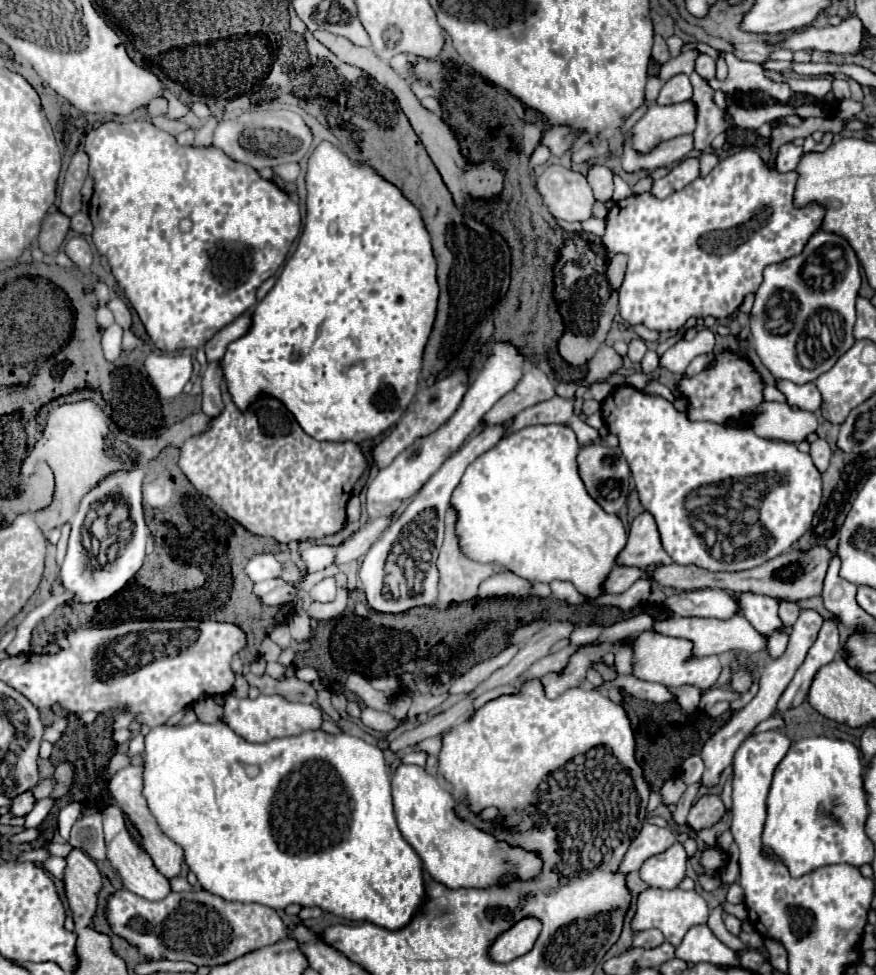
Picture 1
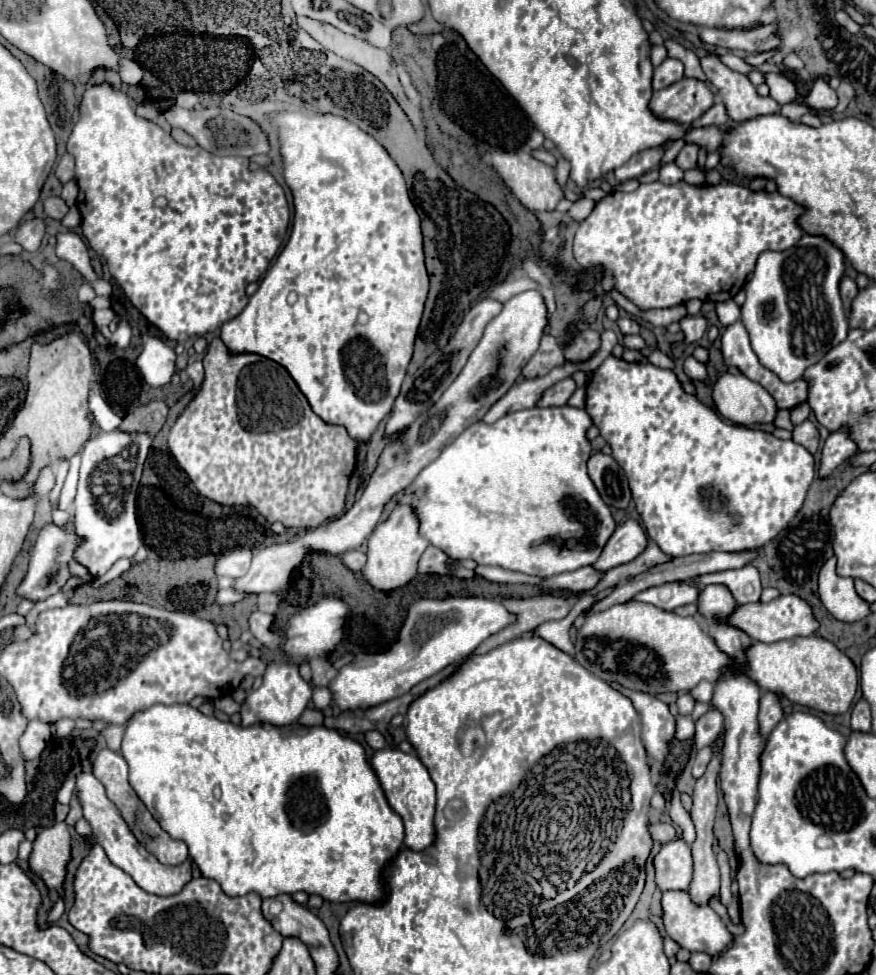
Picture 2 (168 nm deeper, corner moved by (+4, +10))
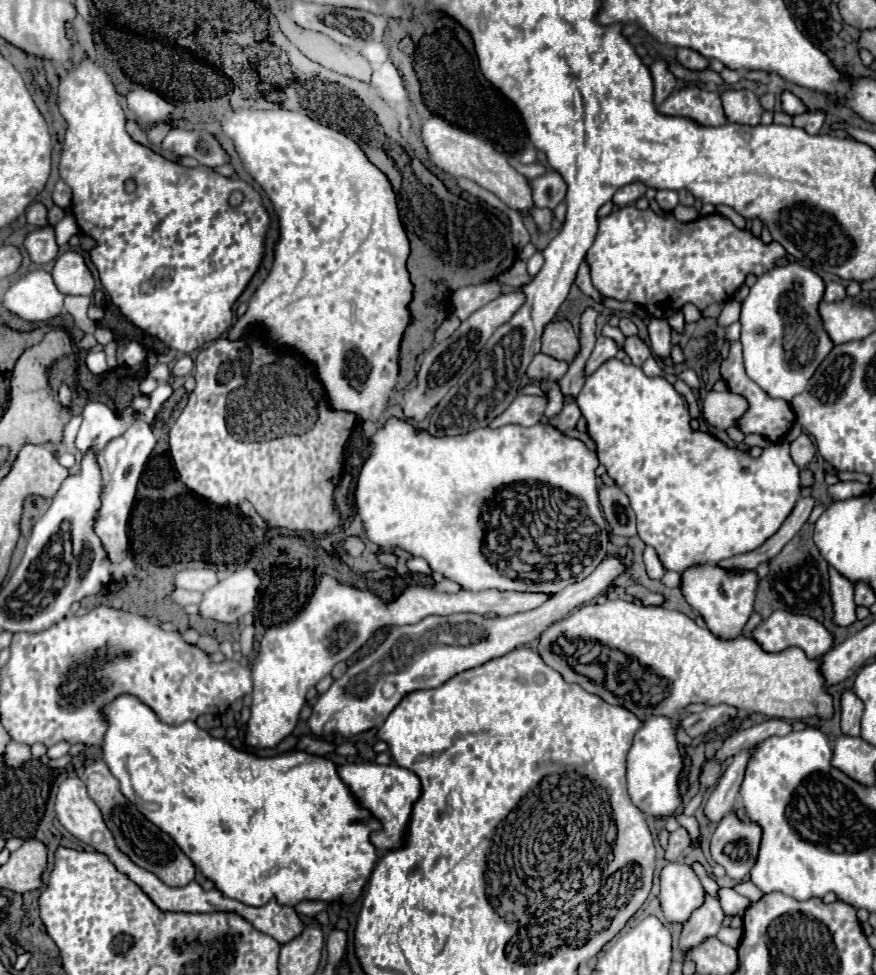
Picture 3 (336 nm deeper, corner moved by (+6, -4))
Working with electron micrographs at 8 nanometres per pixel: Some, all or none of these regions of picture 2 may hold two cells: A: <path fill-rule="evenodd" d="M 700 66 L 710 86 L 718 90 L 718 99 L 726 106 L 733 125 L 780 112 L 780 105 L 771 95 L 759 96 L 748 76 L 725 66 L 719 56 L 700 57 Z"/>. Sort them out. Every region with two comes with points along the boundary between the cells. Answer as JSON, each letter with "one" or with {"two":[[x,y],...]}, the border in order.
{"A":"one"}

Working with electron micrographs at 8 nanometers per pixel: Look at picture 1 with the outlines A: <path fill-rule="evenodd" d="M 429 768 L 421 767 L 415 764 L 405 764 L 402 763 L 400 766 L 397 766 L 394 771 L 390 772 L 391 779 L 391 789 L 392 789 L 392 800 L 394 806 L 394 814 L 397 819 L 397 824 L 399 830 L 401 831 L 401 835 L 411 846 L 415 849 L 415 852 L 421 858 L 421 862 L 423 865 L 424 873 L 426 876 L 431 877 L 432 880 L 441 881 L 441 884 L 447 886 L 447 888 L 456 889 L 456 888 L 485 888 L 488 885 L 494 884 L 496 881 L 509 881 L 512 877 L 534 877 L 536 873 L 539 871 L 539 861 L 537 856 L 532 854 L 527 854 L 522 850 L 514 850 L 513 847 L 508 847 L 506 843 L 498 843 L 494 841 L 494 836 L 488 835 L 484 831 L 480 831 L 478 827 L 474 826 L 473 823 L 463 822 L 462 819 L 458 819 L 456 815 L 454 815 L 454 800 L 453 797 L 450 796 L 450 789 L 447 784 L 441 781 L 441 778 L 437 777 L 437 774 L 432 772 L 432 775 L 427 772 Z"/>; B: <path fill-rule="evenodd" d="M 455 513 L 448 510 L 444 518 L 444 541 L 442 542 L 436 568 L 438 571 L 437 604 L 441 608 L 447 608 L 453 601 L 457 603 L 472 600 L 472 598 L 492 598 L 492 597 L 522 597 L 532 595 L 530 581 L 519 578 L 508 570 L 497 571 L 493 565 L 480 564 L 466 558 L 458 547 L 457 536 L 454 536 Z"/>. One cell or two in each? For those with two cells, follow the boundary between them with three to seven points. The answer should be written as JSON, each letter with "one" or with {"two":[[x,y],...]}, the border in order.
{"A":"one","B":{"two":[[497,571],[478,586],[478,596]]}}

